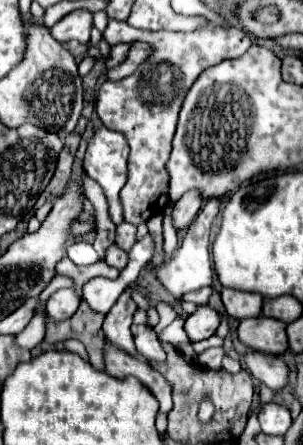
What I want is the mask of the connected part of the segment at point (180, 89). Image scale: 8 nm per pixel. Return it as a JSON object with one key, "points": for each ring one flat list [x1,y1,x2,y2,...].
{"points":[[108,20,104,40,110,46,142,40,154,48,152,58,148,58,148,62,144,62,136,74,120,82,104,82,96,98,96,112,102,124,112,130,120,130,128,138,128,182,120,192,120,202,124,206,124,220,140,224,154,214,160,214,170,204,170,178,166,172,166,162,170,156,178,112,188,88,194,84,202,70,226,58,242,56,252,46,252,38,240,28,234,28,230,24,222,26,216,22,208,22,194,32,146,32,132,30,126,22]]}

